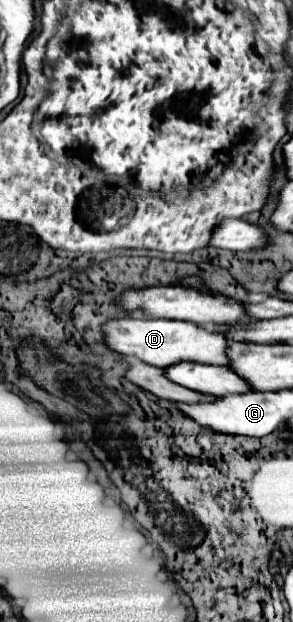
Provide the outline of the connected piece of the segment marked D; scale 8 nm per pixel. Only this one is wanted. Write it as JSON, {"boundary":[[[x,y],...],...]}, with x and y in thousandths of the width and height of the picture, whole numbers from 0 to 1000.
{"boundary":[[[379,513],[352,526],[358,555],[386,561],[406,571],[427,571],[440,577],[474,577],[522,590],[577,590],[611,580],[666,580],[700,587],[775,588],[768,558],[775,545],[754,535],[679,529],[679,523],[638,519],[638,516],[577,516],[577,513]]]}

